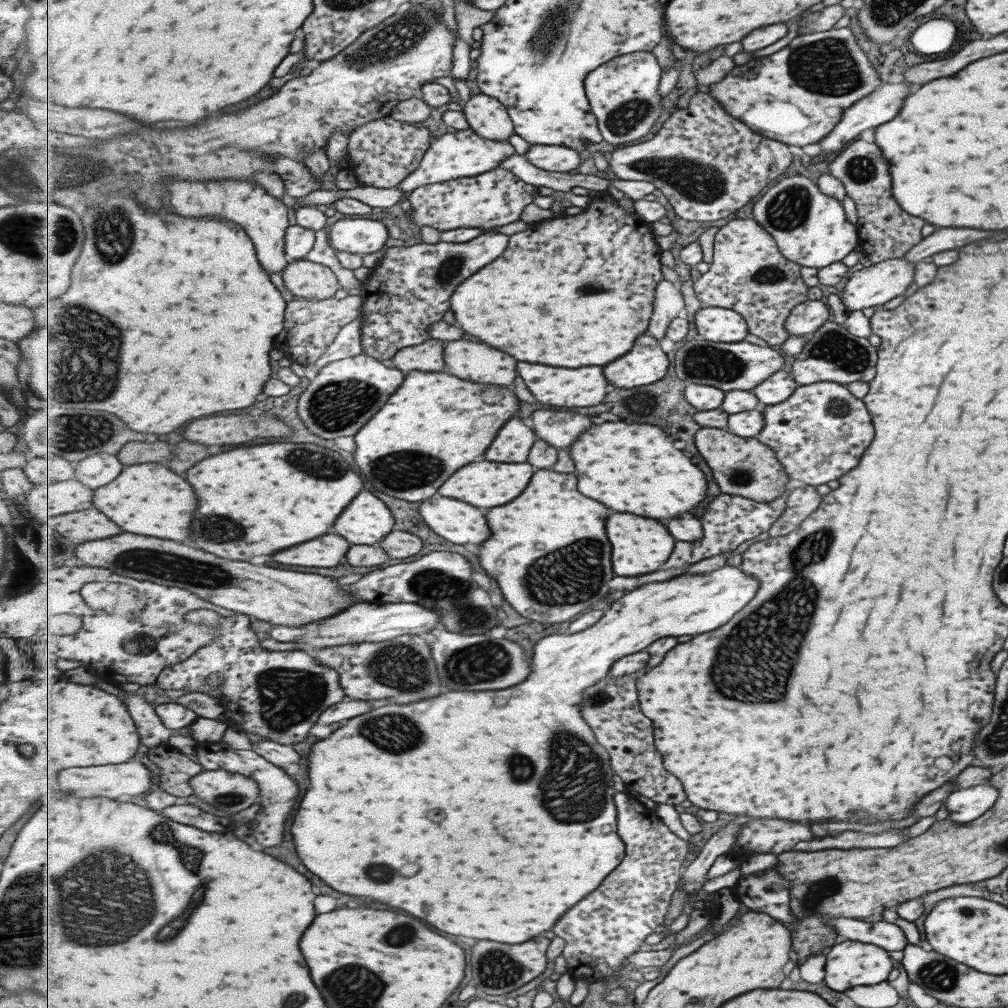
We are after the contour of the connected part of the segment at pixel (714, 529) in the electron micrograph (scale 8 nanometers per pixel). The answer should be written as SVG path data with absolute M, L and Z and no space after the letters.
M720 493L715 496L711 502L705 507L705 513L701 516L705 536L699 542L679 542L677 544L677 552L673 552L673 560L669 560L669 564L665 564L667 568L677 568L686 565L693 565L701 562L705 558L711 558L723 553L735 553L735 548L745 542L751 540L755 536L759 536L761 532L769 532L773 526L784 514L787 509L788 498L779 496L773 502L765 502L751 500L749 497L733 496L731 494Z

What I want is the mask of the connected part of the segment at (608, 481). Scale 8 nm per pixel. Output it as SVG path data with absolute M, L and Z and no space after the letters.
M605 422L597 428L593 428L593 432L583 432L581 434L581 440L577 440L575 444L570 448L571 458L575 462L575 470L581 476L577 476L577 488L583 496L591 498L593 500L601 500L603 504L609 504L609 508L617 510L617 512L631 512L631 514L639 514L639 516L645 516L645 518L655 518L655 520L663 520L663 518L681 518L685 512L691 512L695 510L703 500L707 500L707 494L709 494L709 480L705 476L705 472L691 460L687 458L679 448L675 448L673 444L673 438L665 434L665 430L661 430L659 426L653 426L653 424L627 424L627 422Z

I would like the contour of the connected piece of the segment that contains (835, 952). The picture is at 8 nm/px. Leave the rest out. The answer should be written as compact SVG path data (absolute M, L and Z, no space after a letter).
M845 940L837 946L833 946L827 952L827 962L825 962L825 986L837 992L845 992L853 986L865 986L865 984L877 984L887 980L889 972L893 970L891 960L885 950L873 946L873 944L863 944L863 942L851 942Z

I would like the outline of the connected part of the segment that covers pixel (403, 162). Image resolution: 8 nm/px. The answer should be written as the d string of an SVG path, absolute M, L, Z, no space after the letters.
M391 117L373 120L369 124L359 126L349 134L347 153L350 155L349 169L357 174L362 186L375 188L393 188L415 172L434 142L431 130L413 126Z

